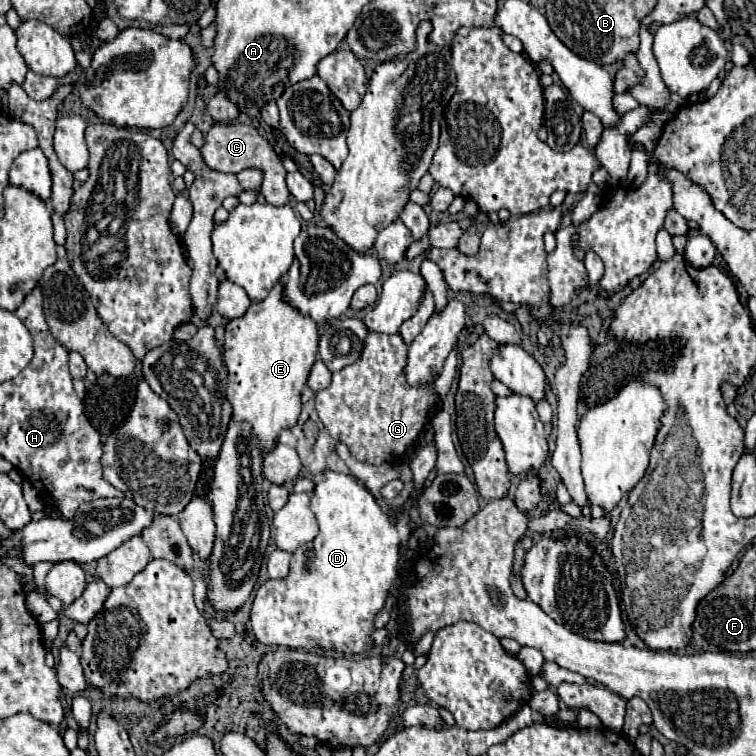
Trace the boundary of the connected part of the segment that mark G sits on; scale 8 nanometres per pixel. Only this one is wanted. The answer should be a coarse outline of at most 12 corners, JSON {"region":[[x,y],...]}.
{"region":[[399,334],[317,392],[327,432],[359,462],[397,464],[427,424],[433,386],[405,382]]}

